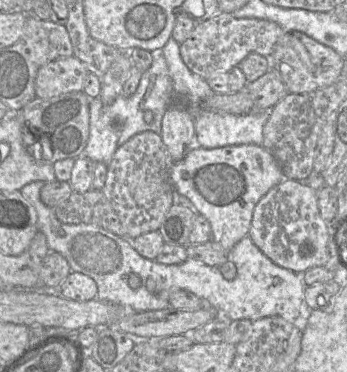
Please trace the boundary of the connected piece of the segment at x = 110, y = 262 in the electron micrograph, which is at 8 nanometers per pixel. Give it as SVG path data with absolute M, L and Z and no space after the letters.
M33 181L23 186L19 191L37 212L38 232L45 235L50 251L60 253L69 263L72 272L80 272L91 277L97 284L97 300L121 304L134 311L162 310L170 307L171 292L185 290L195 294L208 304L219 310L230 320L256 320L263 317L279 316L291 323L299 323L305 311L305 284L301 274L278 266L272 262L253 243L249 236L237 242L228 253L228 261L237 269L237 275L232 280L226 280L216 266L209 266L196 260L186 260L181 264L165 265L142 257L131 245L127 237L118 236L95 224L65 224L58 220L53 208L46 206L40 199L40 189L46 182Z

